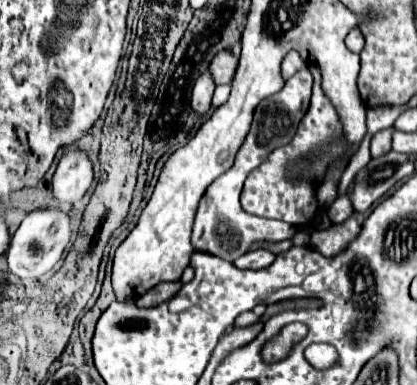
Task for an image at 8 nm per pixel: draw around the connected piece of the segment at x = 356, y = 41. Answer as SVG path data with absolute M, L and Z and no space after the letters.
M353 28L349 34L347 34L347 48L351 52L361 52L363 50L363 34L359 28Z

